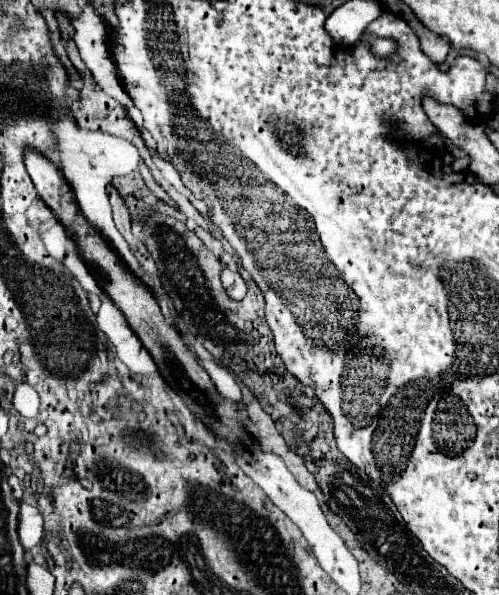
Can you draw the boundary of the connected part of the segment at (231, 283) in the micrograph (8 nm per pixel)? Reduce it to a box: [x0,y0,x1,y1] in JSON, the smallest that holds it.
[221,269,247,301]

